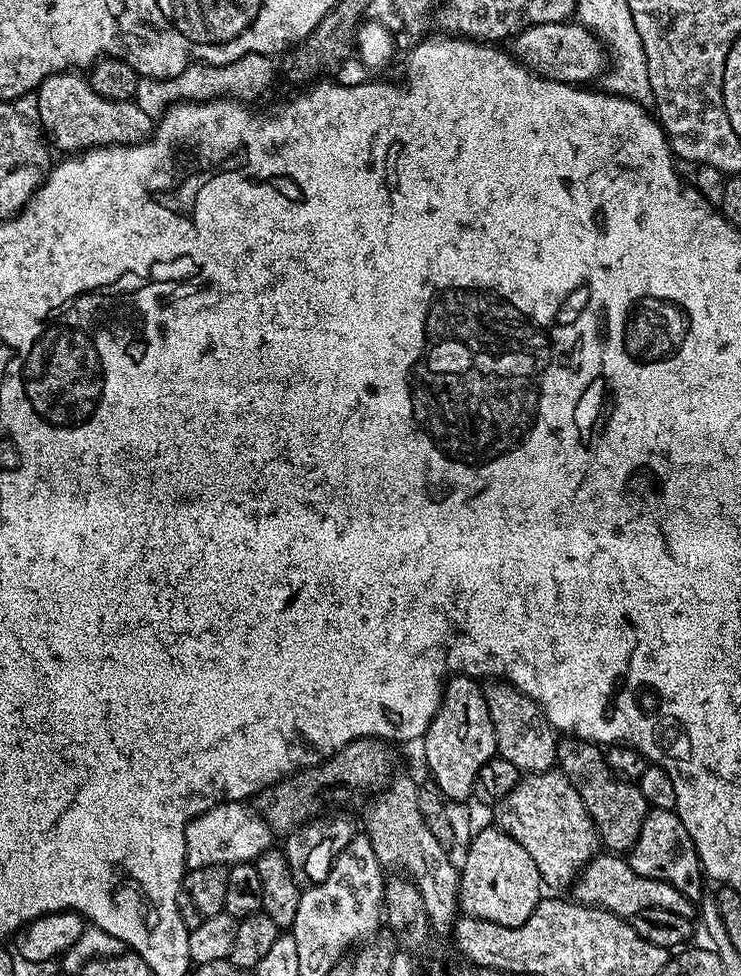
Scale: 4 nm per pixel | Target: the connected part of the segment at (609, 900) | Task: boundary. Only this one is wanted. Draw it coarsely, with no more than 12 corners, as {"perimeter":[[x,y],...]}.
{"perimeter":[[620,854],[593,856],[579,903],[630,918],[651,908],[695,921],[674,886],[638,874]]}

